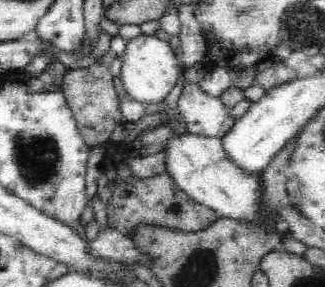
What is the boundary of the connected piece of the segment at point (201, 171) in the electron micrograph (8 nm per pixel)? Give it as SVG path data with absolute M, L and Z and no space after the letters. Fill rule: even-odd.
M186 128L173 131L159 152L165 157L166 174L188 197L208 206L218 216L251 222L259 214L261 175L245 174L223 151L220 137L191 134Z

